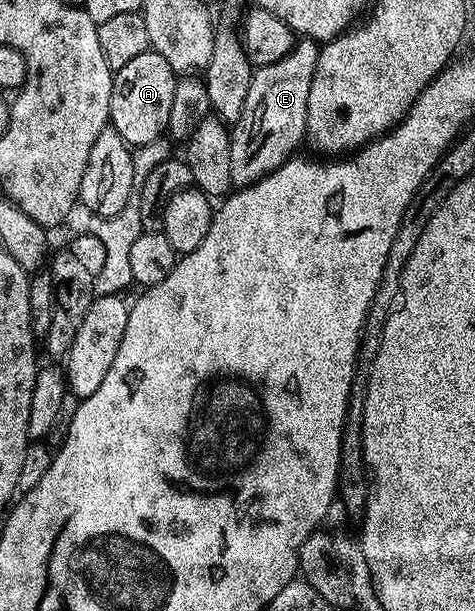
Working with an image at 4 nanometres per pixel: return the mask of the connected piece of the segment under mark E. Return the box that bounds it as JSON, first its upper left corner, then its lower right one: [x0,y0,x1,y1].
[230,39,319,187]

